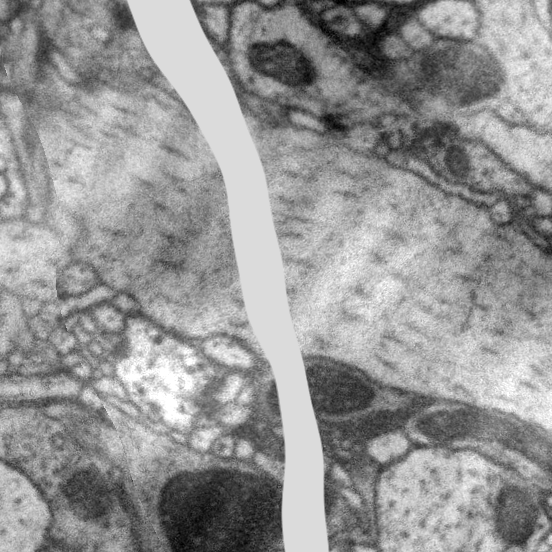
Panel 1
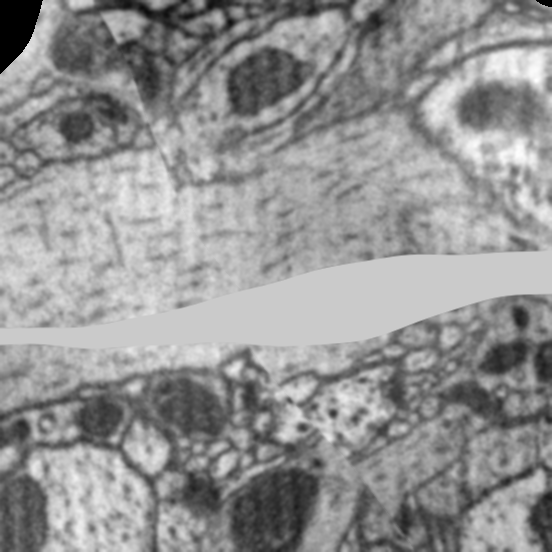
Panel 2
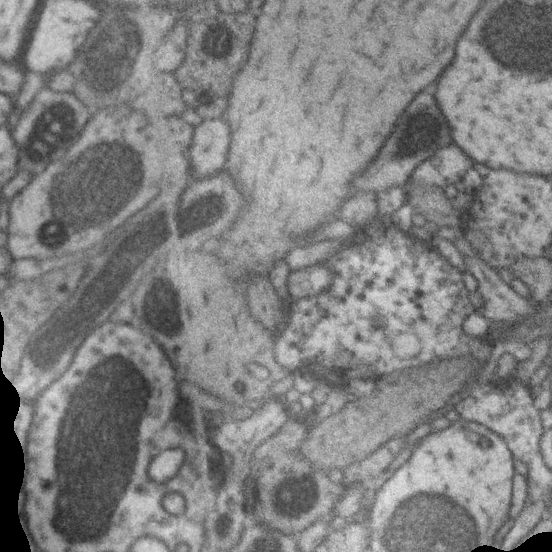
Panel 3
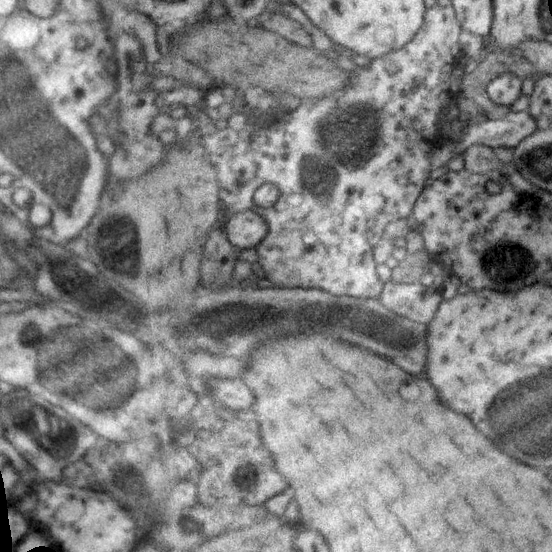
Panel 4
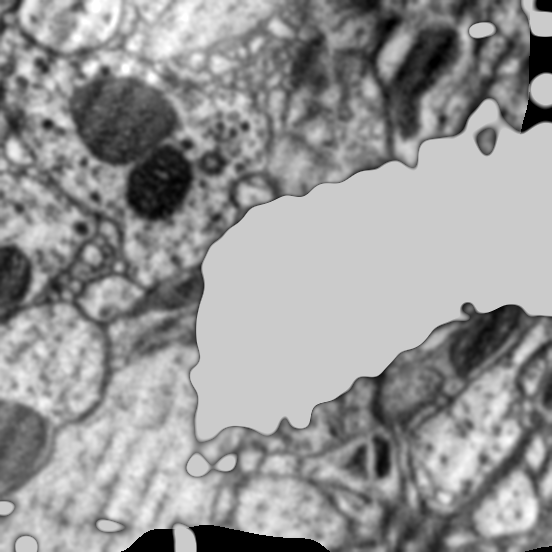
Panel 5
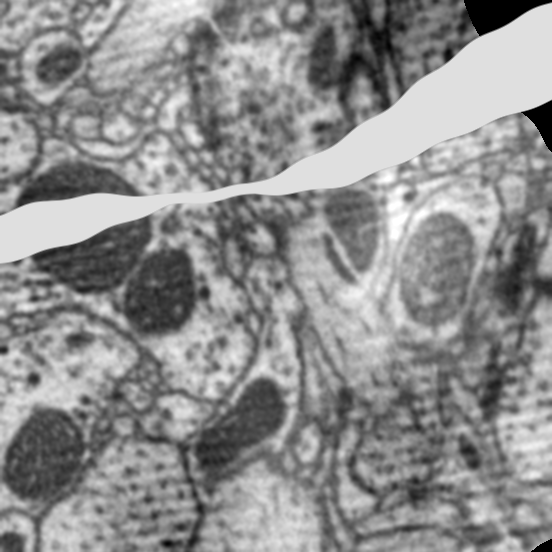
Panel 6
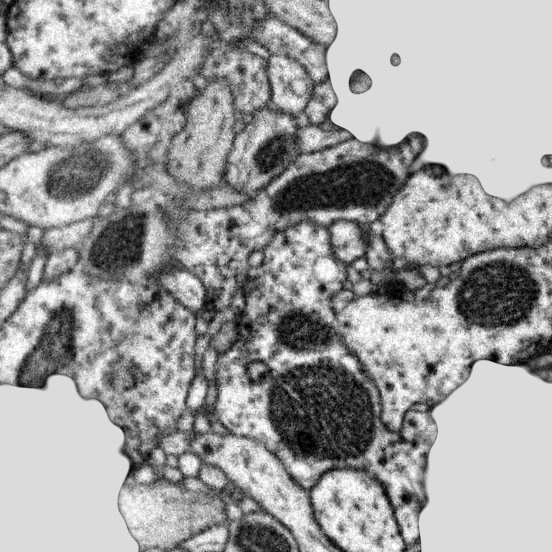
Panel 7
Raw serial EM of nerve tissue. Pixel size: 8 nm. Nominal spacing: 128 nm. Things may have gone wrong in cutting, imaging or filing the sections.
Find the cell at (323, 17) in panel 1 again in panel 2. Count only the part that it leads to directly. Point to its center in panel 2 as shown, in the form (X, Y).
(213, 18)

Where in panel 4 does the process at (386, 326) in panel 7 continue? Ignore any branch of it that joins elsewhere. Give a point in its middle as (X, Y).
(503, 243)

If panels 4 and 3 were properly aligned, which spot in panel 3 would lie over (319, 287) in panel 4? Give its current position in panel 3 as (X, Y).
(342, 206)

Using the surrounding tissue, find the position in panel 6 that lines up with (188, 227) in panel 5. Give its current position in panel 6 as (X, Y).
(196, 318)

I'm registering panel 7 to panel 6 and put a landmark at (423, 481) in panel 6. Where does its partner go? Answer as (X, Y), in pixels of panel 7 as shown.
(228, 41)

